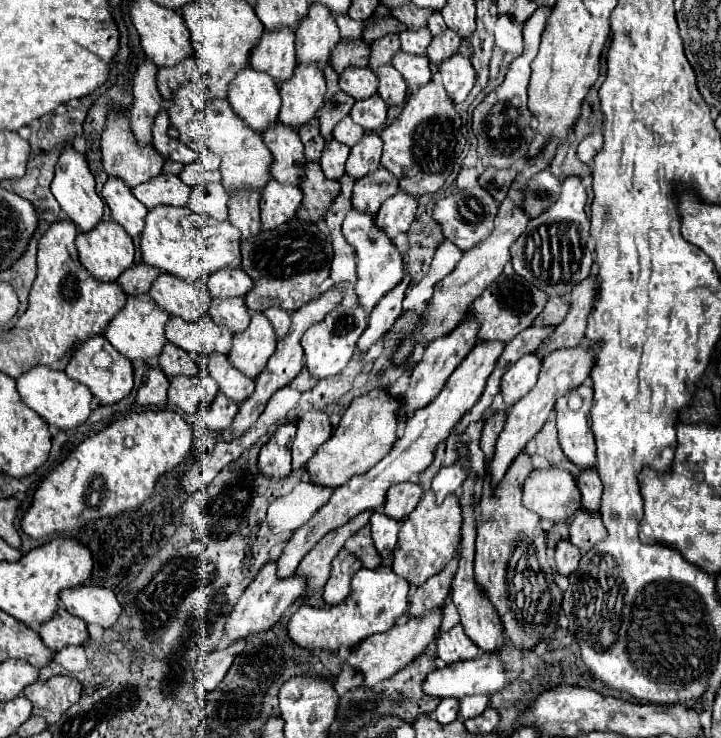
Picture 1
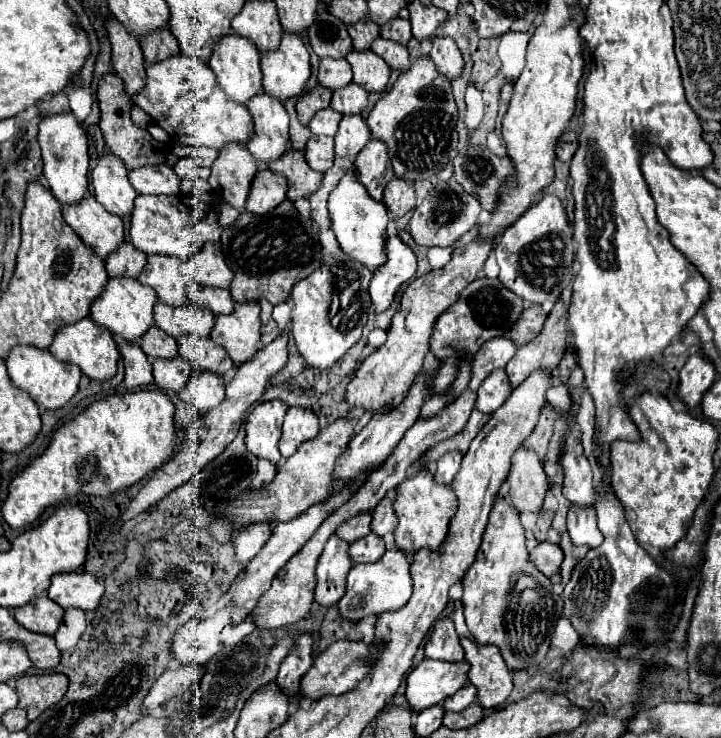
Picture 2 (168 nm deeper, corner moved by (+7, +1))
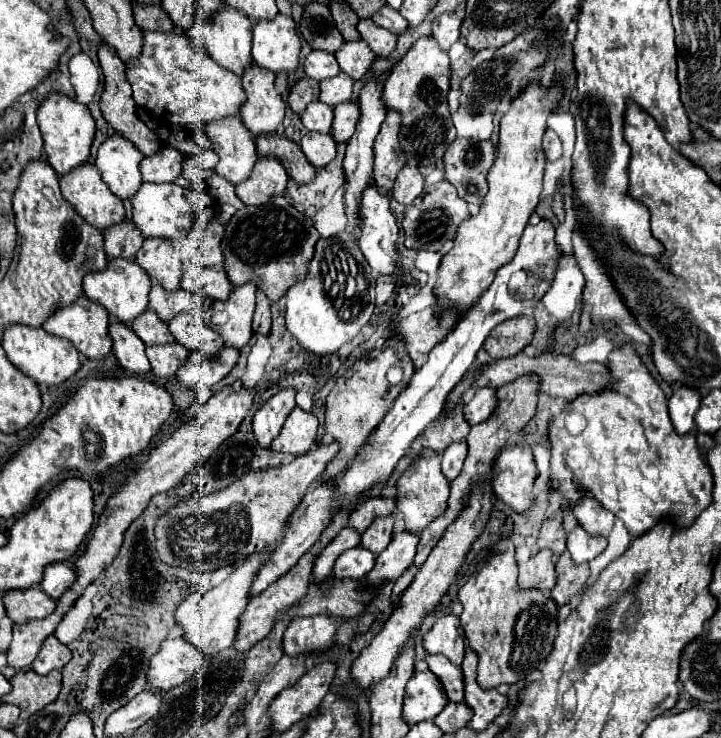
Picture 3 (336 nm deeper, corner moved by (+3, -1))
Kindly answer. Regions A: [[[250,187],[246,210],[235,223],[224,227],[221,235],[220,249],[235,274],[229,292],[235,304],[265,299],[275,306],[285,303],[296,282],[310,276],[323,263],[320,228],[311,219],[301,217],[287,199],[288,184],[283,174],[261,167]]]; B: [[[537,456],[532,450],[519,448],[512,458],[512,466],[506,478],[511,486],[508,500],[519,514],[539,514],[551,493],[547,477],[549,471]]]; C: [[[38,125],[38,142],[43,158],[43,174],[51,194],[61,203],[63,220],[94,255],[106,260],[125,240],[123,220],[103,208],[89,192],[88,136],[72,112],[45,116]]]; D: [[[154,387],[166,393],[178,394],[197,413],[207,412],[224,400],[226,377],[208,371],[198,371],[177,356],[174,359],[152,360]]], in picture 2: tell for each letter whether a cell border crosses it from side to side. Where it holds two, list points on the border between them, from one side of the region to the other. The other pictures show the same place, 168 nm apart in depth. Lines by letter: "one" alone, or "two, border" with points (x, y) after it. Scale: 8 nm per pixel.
A: two, border (286, 199), (275, 208), (260, 215), (255, 215), (246, 210)
B: one
C: two, border (89, 193), (76, 204), (61, 205)
D: two, border (194, 370), (186, 385), (177, 393)

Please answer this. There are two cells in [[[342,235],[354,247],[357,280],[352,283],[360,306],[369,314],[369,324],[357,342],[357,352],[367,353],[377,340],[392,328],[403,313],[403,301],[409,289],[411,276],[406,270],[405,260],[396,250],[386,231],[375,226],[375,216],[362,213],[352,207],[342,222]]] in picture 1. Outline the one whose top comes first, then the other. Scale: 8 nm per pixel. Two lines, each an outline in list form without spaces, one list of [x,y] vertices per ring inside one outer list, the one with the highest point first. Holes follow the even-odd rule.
[[[352,207],[347,211],[346,218],[342,222],[342,235],[346,238],[348,244],[354,247],[356,262],[357,280],[352,283],[358,296],[360,306],[364,308],[369,315],[376,306],[376,303],[382,299],[392,288],[398,286],[406,271],[405,260],[396,250],[391,238],[386,231],[375,226],[375,216],[362,213]]]
[[[405,271],[398,286],[382,296],[369,315],[369,324],[365,333],[357,342],[357,352],[367,353],[377,340],[392,328],[396,319],[403,313],[403,301],[409,289],[411,276]]]

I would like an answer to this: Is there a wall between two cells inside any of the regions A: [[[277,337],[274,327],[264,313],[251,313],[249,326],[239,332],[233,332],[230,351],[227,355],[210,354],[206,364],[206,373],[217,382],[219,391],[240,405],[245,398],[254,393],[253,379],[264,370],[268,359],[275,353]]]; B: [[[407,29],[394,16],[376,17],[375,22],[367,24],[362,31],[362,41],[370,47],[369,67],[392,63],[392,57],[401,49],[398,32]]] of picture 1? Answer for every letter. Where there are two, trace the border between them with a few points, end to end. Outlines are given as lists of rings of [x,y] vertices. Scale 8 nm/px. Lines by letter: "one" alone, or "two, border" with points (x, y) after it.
A: two, border (227, 355), (227, 359), (232, 364), (252, 379)
B: two, border (396, 34), (384, 34), (373, 39), (368, 44)

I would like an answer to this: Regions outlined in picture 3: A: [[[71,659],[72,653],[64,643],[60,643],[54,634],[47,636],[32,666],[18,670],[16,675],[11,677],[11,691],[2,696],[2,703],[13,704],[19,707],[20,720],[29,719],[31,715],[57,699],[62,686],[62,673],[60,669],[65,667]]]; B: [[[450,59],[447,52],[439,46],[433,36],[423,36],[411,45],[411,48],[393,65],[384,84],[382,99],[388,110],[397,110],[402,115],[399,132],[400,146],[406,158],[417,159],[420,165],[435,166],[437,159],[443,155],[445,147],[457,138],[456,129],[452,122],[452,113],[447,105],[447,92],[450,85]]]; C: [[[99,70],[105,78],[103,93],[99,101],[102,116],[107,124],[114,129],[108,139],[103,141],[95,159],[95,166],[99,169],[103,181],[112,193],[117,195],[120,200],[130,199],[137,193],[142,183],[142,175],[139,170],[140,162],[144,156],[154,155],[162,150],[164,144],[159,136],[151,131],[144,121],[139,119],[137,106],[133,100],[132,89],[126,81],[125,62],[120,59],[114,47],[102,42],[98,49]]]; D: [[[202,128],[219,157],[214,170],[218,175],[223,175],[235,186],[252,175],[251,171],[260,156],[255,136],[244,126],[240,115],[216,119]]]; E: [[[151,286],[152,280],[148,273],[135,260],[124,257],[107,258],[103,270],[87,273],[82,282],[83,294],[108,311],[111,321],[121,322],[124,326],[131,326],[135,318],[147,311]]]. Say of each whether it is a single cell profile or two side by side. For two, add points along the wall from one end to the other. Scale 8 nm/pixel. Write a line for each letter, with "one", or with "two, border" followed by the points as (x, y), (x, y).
A: two, border (29, 668), (41, 675), (50, 670), (59, 670)
B: one
C: two, border (114, 132), (119, 132), (127, 138), (143, 156)
D: one
E: one

